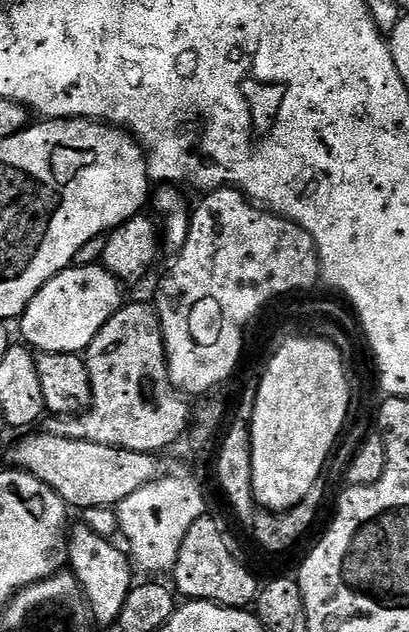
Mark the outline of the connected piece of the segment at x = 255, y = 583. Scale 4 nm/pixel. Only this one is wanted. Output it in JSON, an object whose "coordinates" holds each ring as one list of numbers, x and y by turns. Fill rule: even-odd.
{"coordinates":[[204,514,196,522,192,522,180,546,180,554,172,573,172,579,175,584,173,587,179,597,186,596,182,598,187,601,212,602,225,608,249,609,258,599,260,587,260,580,257,580,242,565,242,560,234,553,234,548,230,545,225,530,210,517,210,514]]}

